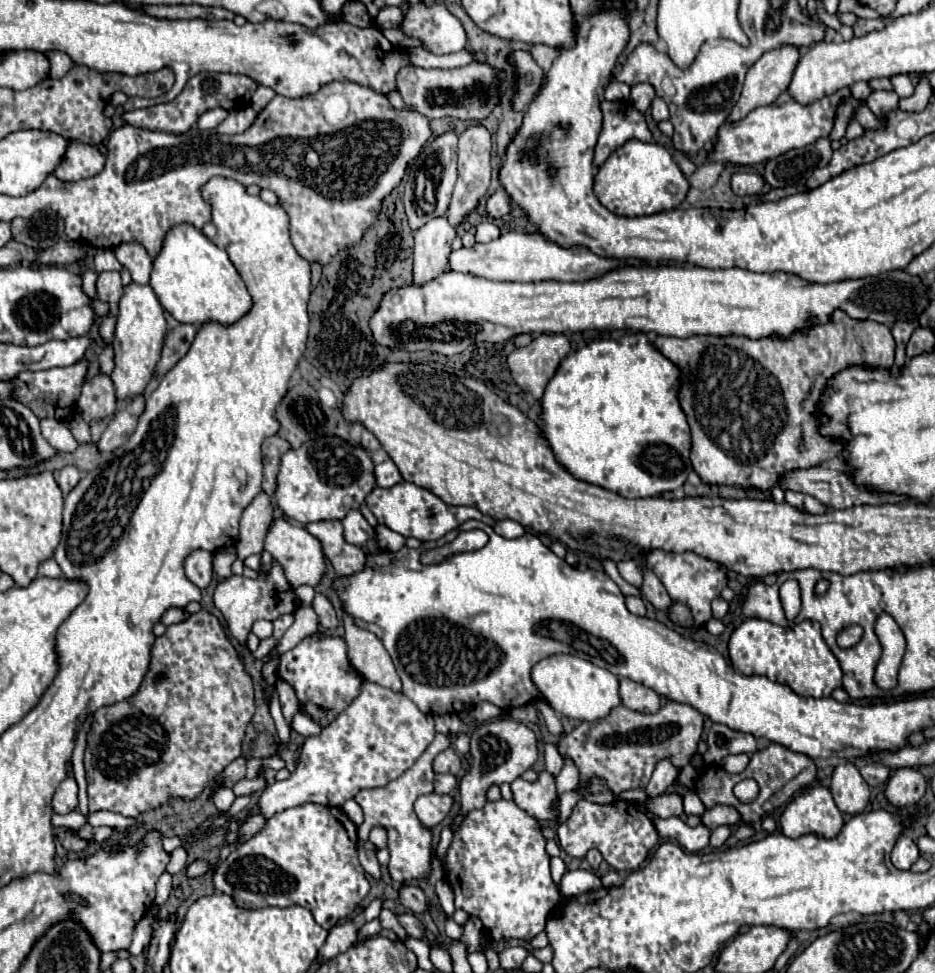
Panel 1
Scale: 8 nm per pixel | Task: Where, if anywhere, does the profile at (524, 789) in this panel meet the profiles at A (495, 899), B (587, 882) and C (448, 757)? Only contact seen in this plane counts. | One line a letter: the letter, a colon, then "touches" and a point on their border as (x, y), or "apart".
A: touches (524, 810)
B: apart
C: apart

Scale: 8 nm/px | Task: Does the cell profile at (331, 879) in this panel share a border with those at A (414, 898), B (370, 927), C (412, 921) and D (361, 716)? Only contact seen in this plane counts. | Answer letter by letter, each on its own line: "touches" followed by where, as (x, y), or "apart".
A: apart
B: apart
C: apart
D: touches (305, 803)

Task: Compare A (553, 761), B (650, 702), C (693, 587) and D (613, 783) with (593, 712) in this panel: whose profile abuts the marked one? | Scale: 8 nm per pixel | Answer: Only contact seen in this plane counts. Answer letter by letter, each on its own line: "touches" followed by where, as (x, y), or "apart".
A: apart
B: touches (618, 692)
C: apart
D: touches (601, 717)

